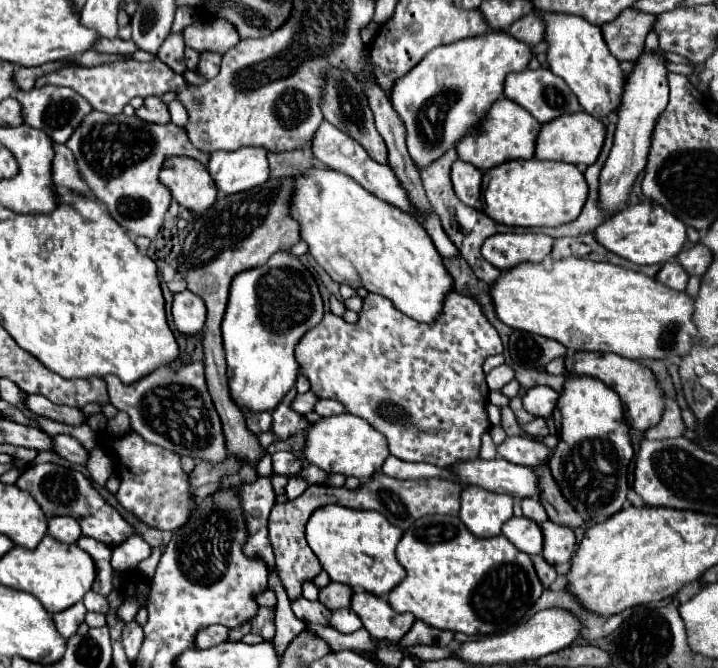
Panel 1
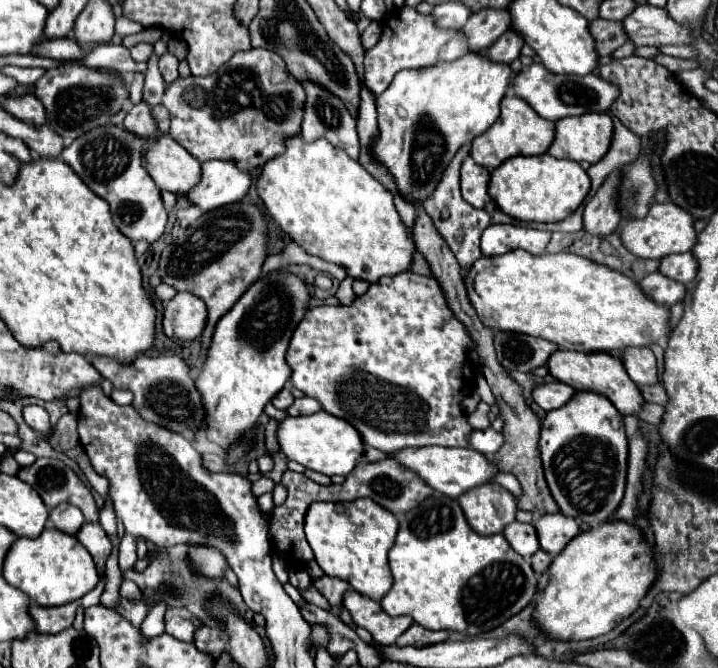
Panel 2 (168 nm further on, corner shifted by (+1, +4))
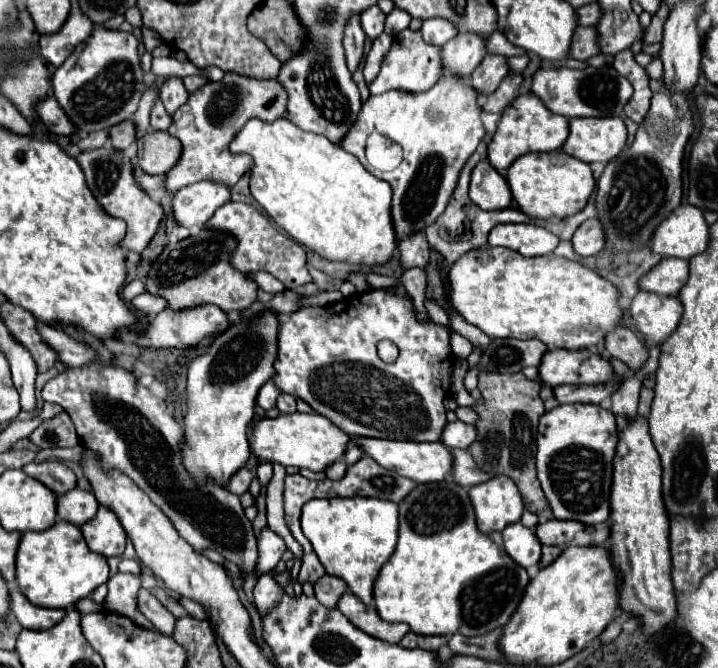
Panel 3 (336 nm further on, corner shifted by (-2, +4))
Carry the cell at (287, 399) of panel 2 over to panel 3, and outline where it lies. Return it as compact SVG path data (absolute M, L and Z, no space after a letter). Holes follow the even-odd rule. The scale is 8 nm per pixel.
M266 381L266 383L260 387L260 391L258 391L256 405L262 407L264 411L268 411L268 409L272 409L272 407L276 405L276 397L278 397L278 395L280 395L278 387L274 387L272 381Z

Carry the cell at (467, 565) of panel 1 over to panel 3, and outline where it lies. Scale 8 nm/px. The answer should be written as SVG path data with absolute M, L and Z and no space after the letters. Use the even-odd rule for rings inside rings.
M454 481L426 483L426 485L416 485L414 491L410 491L410 495L406 495L406 499L402 499L402 503L400 503L400 539L398 539L398 545L396 545L396 551L394 551L392 559L382 567L382 571L378 573L378 579L374 581L374 605L376 605L378 615L384 621L406 623L410 627L410 631L414 631L418 635L454 635L454 633L482 635L482 633L488 633L488 631L494 631L494 629L502 629L508 623L508 619L512 617L512 613L516 611L516 607L518 607L518 603L522 599L522 593L524 593L528 581L530 581L528 573L522 567L518 567L506 555L504 543L502 543L502 535L500 533L484 535L484 533L478 531L468 491L462 485L458 485Z

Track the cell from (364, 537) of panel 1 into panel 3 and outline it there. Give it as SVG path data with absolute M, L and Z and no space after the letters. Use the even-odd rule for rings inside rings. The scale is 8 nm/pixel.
M374 497L314 499L302 509L302 531L312 543L326 573L344 579L362 603L372 605L374 579L396 549L398 505Z

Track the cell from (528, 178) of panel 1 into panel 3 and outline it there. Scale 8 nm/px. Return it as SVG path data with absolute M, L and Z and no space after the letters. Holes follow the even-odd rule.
M562 149L550 151L550 153L522 155L520 159L516 159L514 165L510 165L506 179L518 207L526 215L538 217L538 219L550 219L550 217L562 219L582 211L596 187L590 165L582 163L572 155L566 155Z

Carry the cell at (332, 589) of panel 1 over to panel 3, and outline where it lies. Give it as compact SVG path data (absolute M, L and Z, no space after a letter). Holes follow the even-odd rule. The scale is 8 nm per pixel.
M324 575L324 577L320 577L320 579L314 583L316 599L318 599L322 605L330 607L330 609L336 607L338 599L346 593L346 589L348 589L348 585L346 585L342 579L334 577L334 575Z

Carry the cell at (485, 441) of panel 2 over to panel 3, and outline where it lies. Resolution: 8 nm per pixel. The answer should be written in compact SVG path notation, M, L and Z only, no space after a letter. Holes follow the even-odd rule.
M462 421L446 423L446 429L442 431L442 439L440 439L440 443L446 443L446 447L452 447L452 449L454 447L468 449L474 441L476 441L476 429Z

